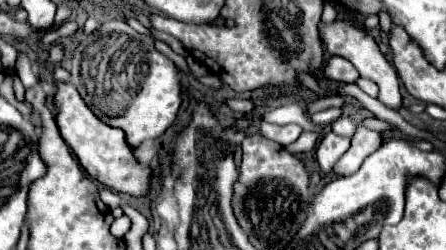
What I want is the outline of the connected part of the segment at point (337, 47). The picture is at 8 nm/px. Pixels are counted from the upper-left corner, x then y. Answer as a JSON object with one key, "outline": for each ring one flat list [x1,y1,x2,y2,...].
{"outline":[[335,20,333,24,321,24,321,38,325,42,325,50,331,56,341,56,345,60,349,60,351,64,355,64,357,72,363,78,373,80,379,86,379,96,377,100,383,102,387,108,391,110,399,110,403,106,403,96,401,96,401,82,399,82,399,74,397,70,387,62,387,58,381,54,377,42,373,40,373,36,369,36,367,32,343,22,343,20]]}

